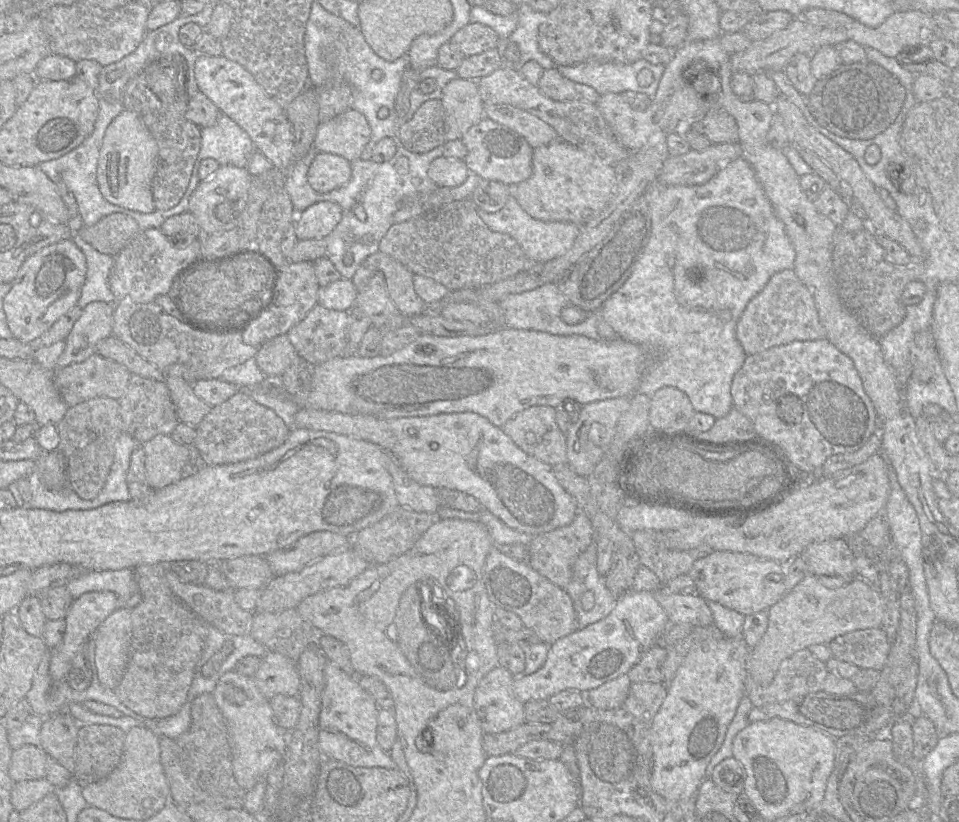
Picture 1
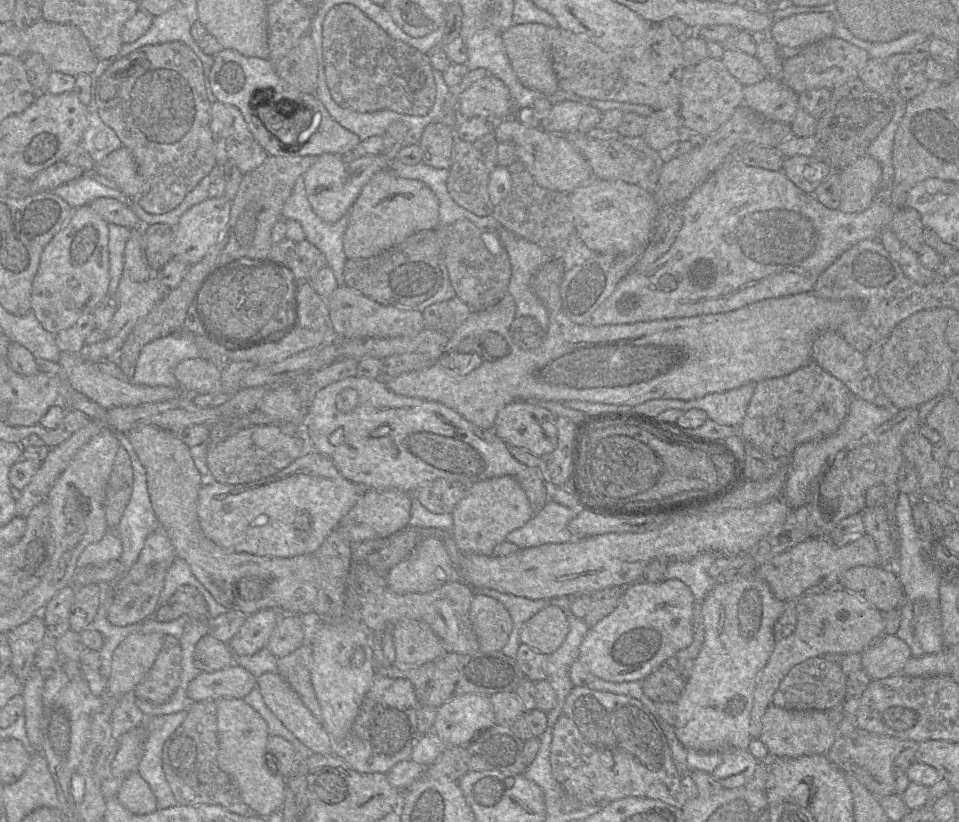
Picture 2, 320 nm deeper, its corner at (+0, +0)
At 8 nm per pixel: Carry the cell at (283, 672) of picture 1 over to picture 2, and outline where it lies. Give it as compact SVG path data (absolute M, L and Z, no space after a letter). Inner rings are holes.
M234 662L223 670L199 673L189 684L188 697L191 702L224 697L242 699L256 686L254 674Z

